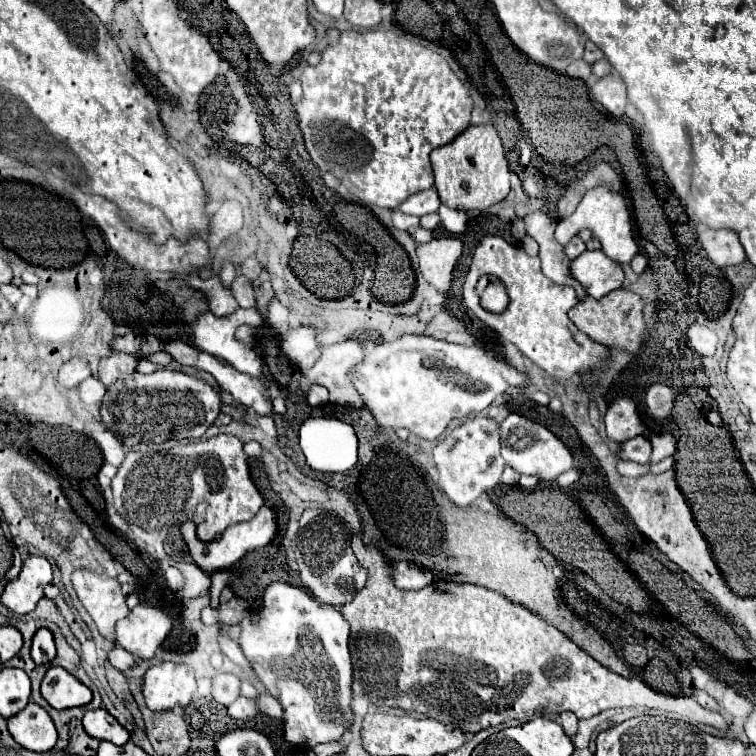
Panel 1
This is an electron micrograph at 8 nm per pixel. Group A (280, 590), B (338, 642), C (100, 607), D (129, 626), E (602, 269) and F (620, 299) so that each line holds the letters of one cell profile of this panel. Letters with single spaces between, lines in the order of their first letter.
A B
C
D
E
F

